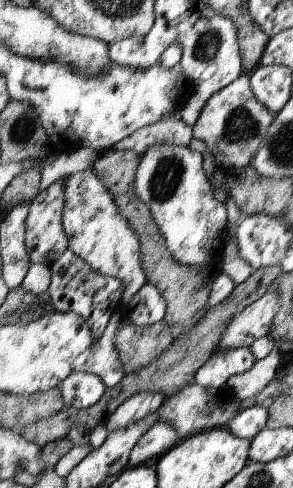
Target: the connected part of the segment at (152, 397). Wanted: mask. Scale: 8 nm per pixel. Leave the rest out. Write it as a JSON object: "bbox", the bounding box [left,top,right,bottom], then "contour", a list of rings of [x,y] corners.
{"bbox":[105,391,166,431],"contour":[[[150,391],[132,395],[113,411],[105,427],[109,431],[125,429],[127,425],[137,423],[137,421],[153,415],[153,413],[159,410],[165,399],[166,396]]]}

